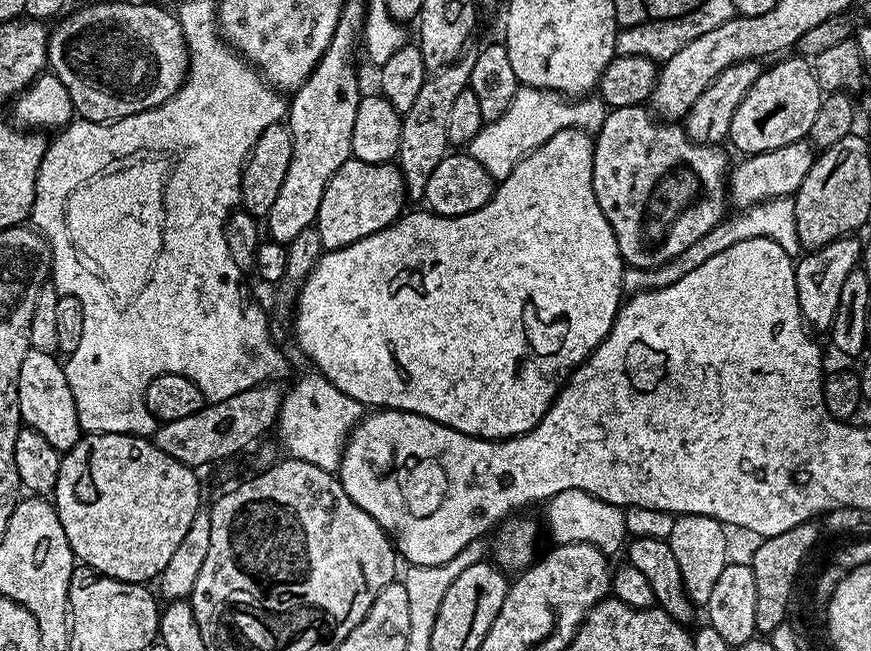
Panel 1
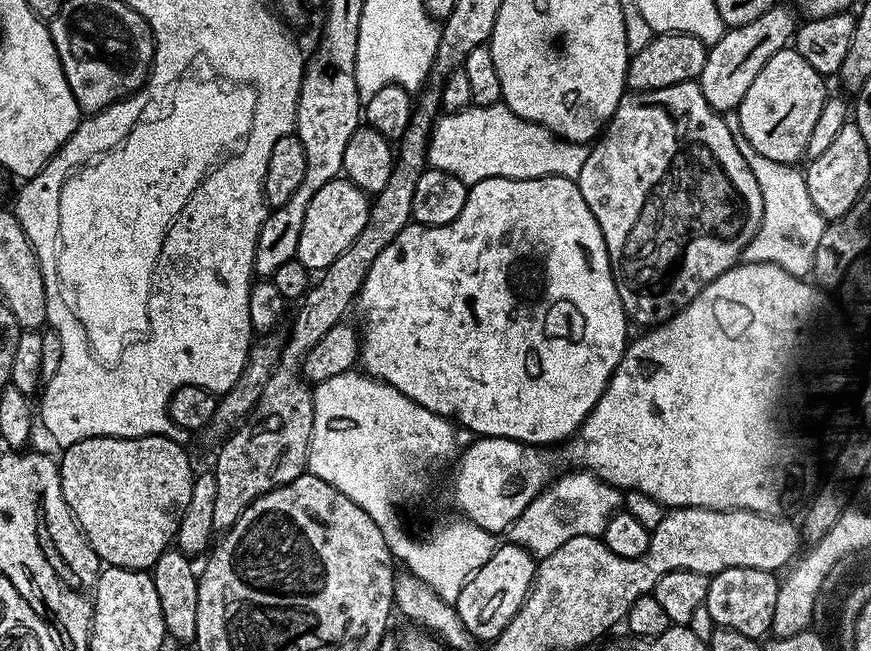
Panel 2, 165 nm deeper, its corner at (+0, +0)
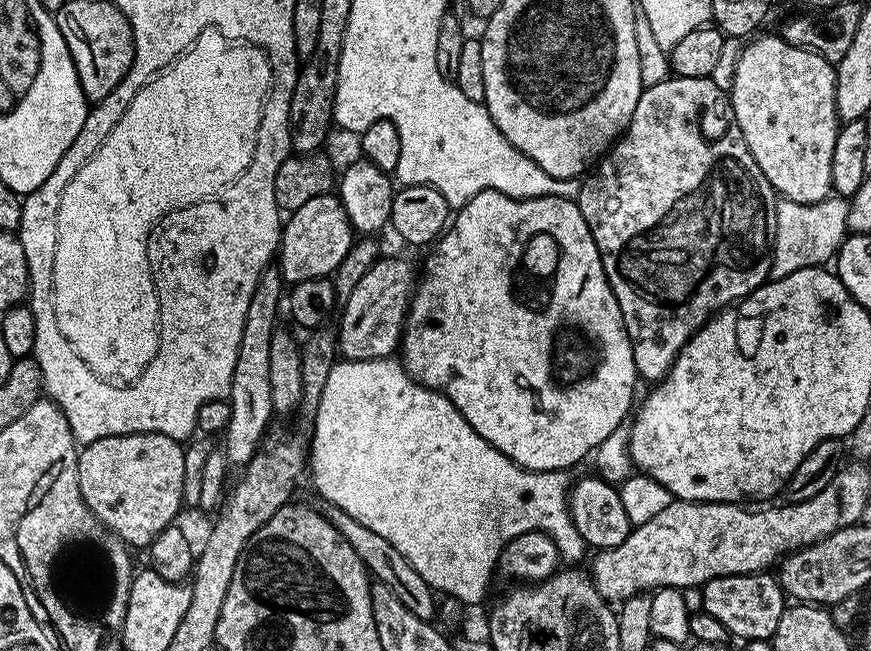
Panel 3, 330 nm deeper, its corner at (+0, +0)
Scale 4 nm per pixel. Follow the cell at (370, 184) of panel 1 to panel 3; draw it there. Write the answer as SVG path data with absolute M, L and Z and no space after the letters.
M329 194L310 198L310 202L298 206L298 210L291 212L283 221L278 249L280 274L289 285L315 276L331 277L342 258L346 258L353 243L354 229L348 221L339 195Z

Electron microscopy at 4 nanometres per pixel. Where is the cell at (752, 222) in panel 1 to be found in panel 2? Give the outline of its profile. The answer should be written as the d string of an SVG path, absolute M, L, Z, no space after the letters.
M737 139L736 145L742 158L746 158L746 166L750 166L750 174L754 174L754 179L762 190L762 222L754 238L746 246L743 263L766 262L780 266L782 270L786 270L786 274L811 277L814 254L818 251L818 241L822 239L826 221L814 207L810 190L806 190L804 172L796 164L774 162L774 158L758 154L758 150L754 150L754 146L750 146L746 139Z

